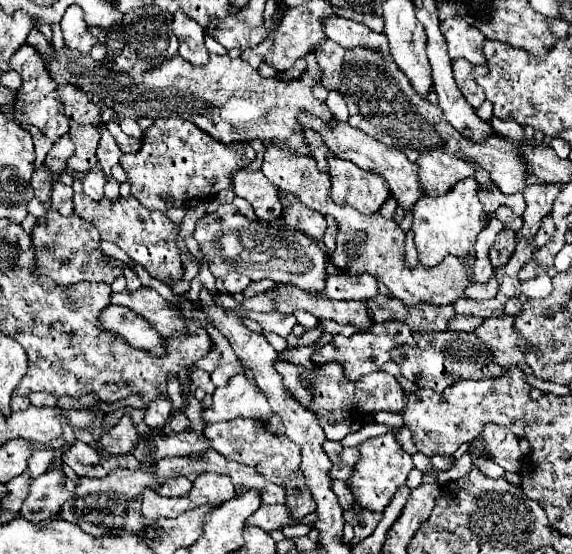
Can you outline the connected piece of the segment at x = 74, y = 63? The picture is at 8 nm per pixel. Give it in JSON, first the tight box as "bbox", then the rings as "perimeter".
{"bbox":[44,48,334,142],"perimeter":[[[62,48],[56,52],[56,58],[44,58],[44,64],[58,84],[74,84],[82,88],[86,94],[98,94],[98,98],[112,108],[118,118],[166,118],[178,116],[194,122],[202,132],[212,136],[218,142],[250,142],[260,138],[262,142],[270,140],[288,140],[290,134],[304,134],[298,124],[298,114],[302,110],[312,112],[314,116],[330,122],[334,120],[328,106],[320,104],[312,96],[312,86],[320,82],[322,70],[315,59],[315,50],[305,57],[306,74],[290,82],[276,82],[274,78],[262,78],[258,70],[246,64],[240,58],[210,54],[208,64],[202,68],[192,68],[182,60],[182,56],[174,56],[162,62],[158,68],[152,68],[142,74],[142,80],[136,82],[130,74],[110,70],[106,64],[94,60],[92,56],[82,56],[70,48]]]}

